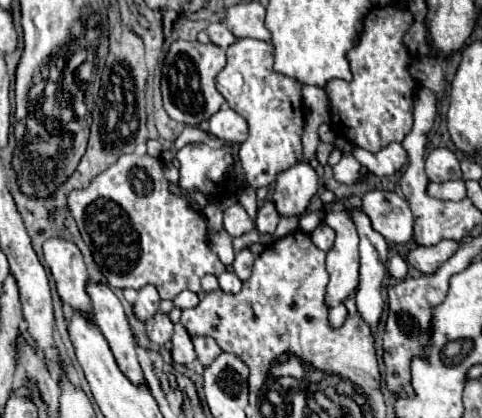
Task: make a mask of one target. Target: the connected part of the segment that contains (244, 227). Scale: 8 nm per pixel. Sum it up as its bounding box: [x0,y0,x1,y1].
[223,203,255,237]

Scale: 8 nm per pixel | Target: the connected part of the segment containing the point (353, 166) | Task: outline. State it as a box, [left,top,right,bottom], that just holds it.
[333,155,361,183]

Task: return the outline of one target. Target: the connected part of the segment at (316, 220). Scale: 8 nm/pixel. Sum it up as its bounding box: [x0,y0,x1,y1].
[299,211,325,233]

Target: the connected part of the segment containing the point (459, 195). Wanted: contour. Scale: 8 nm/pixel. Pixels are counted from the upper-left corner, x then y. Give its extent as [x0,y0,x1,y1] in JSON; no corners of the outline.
[427,181,465,201]

